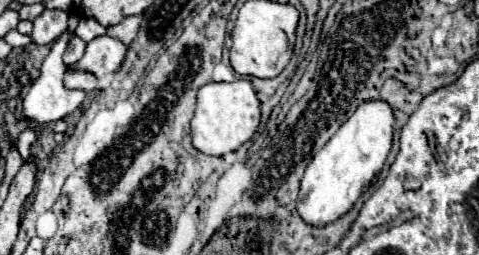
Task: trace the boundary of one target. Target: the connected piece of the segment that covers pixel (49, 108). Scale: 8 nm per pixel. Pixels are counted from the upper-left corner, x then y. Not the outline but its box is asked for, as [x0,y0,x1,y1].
[21,31,87,121]

